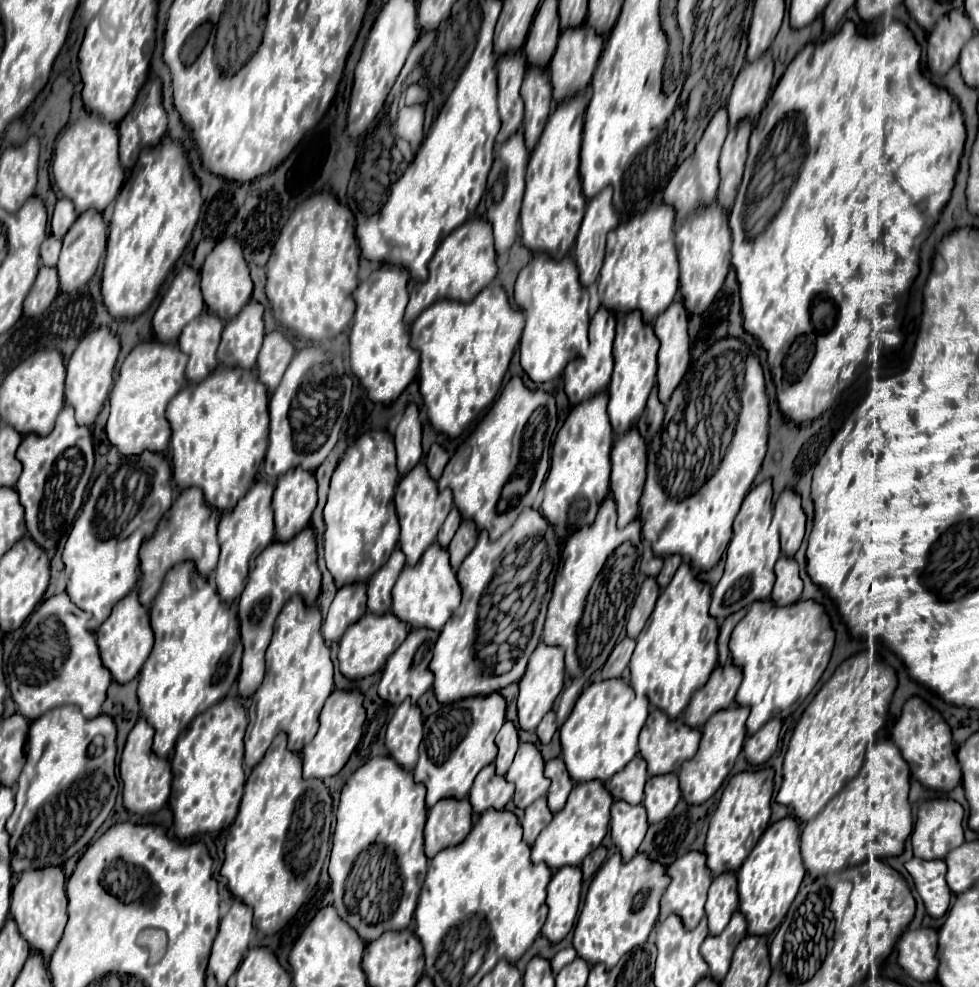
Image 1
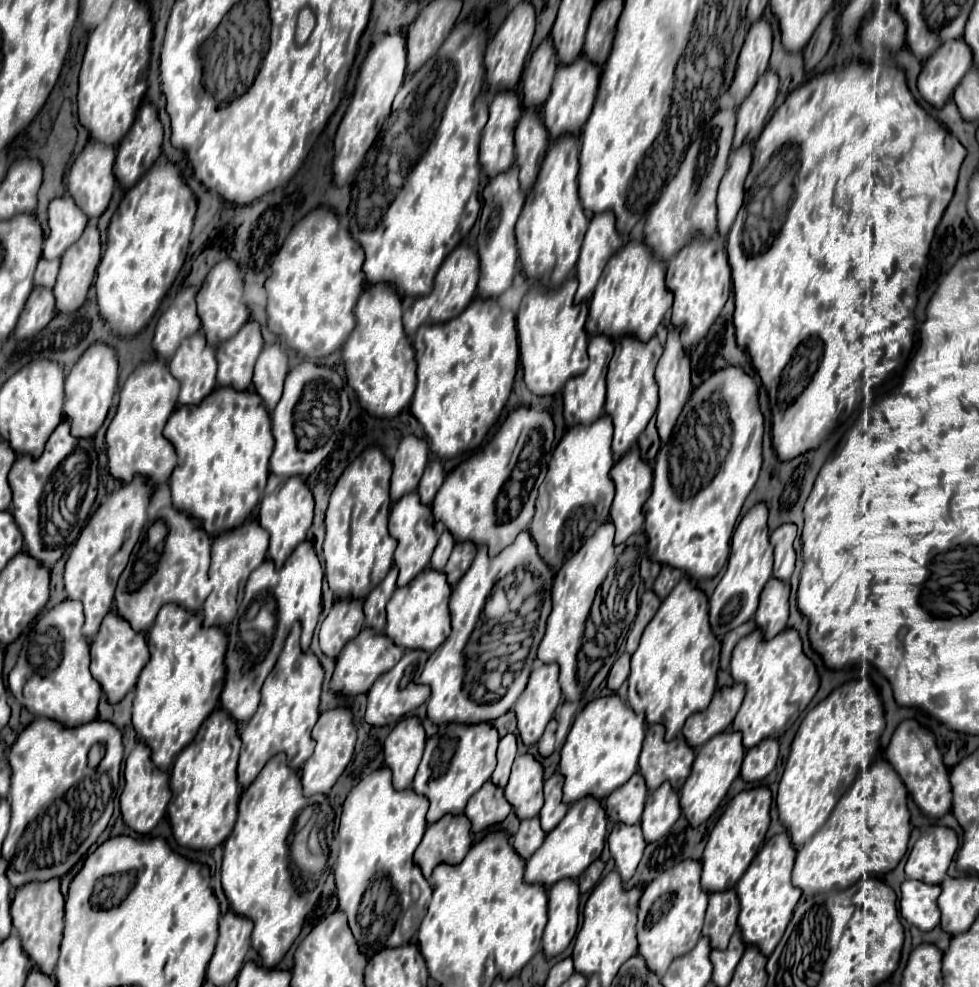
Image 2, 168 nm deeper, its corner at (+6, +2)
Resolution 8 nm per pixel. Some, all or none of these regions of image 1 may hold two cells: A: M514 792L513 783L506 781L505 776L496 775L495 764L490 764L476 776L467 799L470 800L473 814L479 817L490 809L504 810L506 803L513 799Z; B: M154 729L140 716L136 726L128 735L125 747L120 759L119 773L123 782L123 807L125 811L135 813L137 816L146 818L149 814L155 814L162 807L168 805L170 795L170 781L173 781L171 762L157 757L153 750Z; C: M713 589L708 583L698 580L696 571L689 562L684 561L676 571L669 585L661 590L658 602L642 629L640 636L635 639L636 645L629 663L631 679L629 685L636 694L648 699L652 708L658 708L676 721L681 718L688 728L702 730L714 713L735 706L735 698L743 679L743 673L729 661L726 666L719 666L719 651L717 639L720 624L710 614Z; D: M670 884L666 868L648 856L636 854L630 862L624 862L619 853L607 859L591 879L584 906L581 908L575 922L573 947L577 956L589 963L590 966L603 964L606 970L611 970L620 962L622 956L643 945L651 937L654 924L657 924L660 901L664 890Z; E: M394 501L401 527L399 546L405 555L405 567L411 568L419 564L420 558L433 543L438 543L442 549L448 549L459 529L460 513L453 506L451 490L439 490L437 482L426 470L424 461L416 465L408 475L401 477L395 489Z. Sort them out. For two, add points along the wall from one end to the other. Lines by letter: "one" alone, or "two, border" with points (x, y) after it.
A: one
B: one
C: two, border (717, 664), (711, 671), (707, 681), (691, 696), (681, 717)
D: one
E: two, border (453, 506), (437, 533), (437, 542)

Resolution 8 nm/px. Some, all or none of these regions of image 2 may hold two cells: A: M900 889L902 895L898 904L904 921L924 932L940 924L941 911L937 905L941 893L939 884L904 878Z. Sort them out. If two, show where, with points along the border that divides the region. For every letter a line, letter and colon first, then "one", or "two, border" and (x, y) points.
A: one

